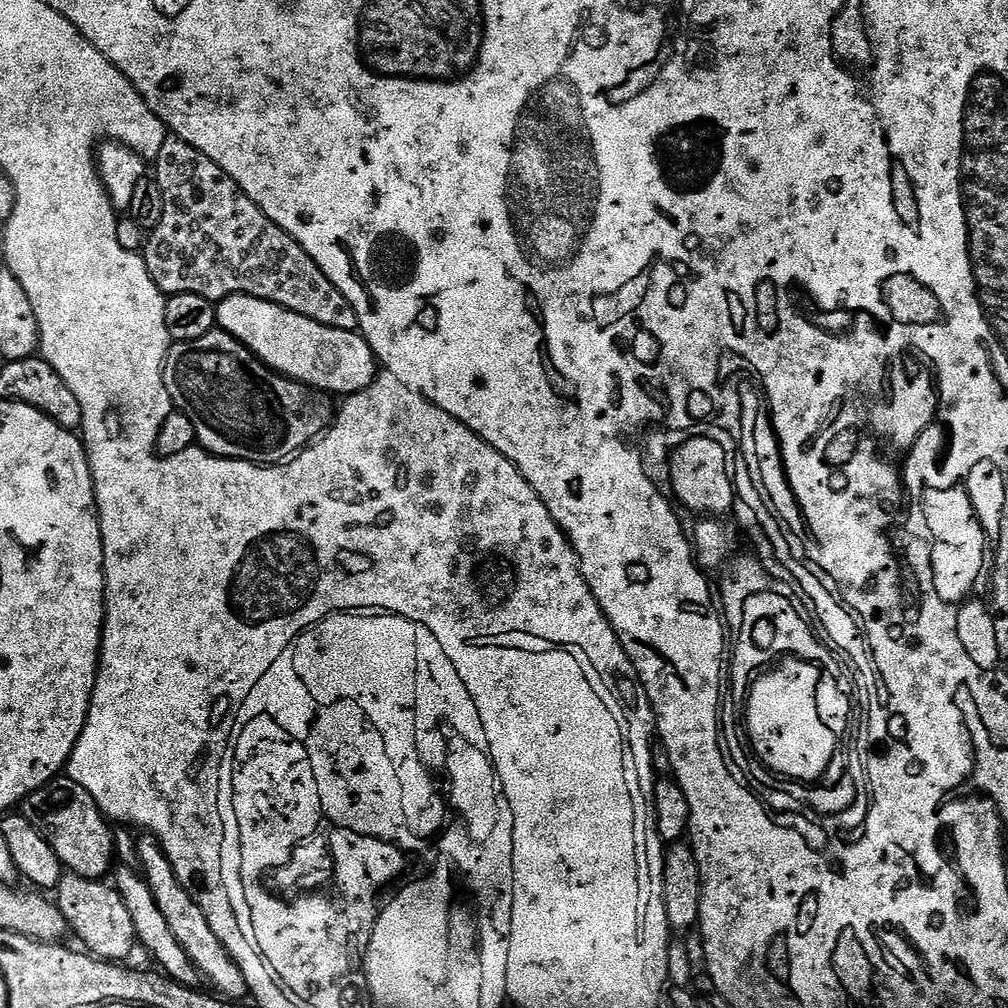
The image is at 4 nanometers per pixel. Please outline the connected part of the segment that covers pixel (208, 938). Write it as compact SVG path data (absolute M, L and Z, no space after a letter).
M151 834L141 835L141 840L136 844L136 856L140 859L139 867L142 869L144 881L150 886L150 894L154 894L154 902L158 902L158 910L166 918L166 926L178 938L179 945L190 954L190 958L200 970L201 977L213 984L219 995L225 1000L239 1002L243 996L249 995L246 974L242 974L240 965L234 962L234 958L228 952L227 943L222 939L220 932L210 930L210 922L207 914L200 909L199 899L190 893L178 882L178 874L171 866L170 858L166 858L164 845Z

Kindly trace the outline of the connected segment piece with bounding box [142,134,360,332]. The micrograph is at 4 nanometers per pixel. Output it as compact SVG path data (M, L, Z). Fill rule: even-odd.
M169 134L166 142L162 142L162 150L158 150L154 167L156 167L154 179L156 179L158 186L162 190L164 209L162 210L162 222L158 222L158 226L147 233L142 255L146 266L150 270L150 274L154 278L154 282L161 292L164 293L165 297L177 296L178 294L198 294L207 300L219 302L228 296L253 296L259 300L274 302L278 306L294 310L294 314L302 314L306 318L310 318L322 326L330 326L334 330L355 332L359 329L358 314L354 314L350 302L336 289L334 282L330 282L330 278L326 278L326 274L322 274L322 270L316 265L314 258L310 258L310 254L306 254L306 250L302 250L302 246L295 238L290 234L286 234L277 224L273 224L271 218L240 189L238 182L234 182L234 178L230 178L230 174L226 174L226 170L218 167L213 160L206 158L206 154L202 154L197 148L185 142L185 140L179 140L175 134Z

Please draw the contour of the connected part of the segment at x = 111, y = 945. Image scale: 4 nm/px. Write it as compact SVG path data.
M66 874L54 889L54 899L62 910L62 918L66 918L69 929L74 936L76 932L77 938L85 944L81 945L91 955L102 960L124 962L132 951L137 951L134 918L130 918L126 902L122 902L119 890L111 883Z

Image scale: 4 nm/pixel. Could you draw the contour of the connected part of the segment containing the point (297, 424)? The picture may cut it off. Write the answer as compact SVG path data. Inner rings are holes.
M219 330L202 334L202 338L194 338L194 342L173 343L164 360L164 385L168 391L171 407L177 412L186 414L186 418L190 418L190 422L194 422L199 447L205 448L214 456L224 456L228 460L249 460L251 464L265 466L279 465L313 443L329 427L334 416L334 408L328 405L329 397L325 393L318 392L315 388L307 388L306 385L299 384L296 380L290 380L287 376L281 376L272 368L267 368L242 342L235 340L229 332Z

